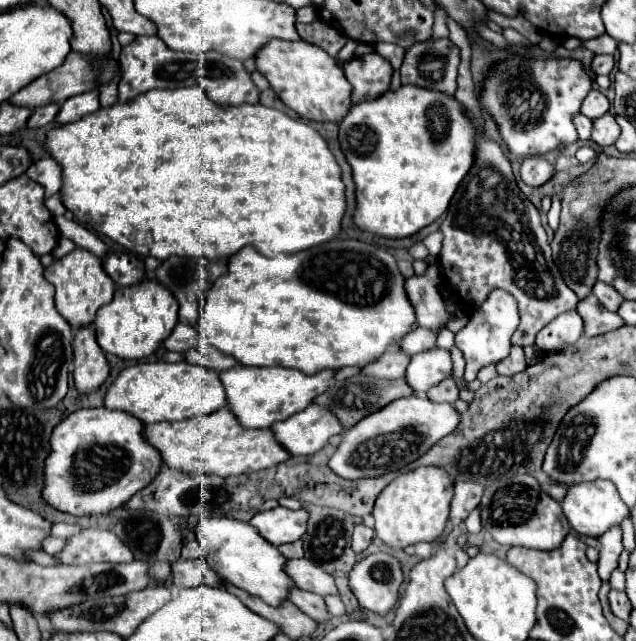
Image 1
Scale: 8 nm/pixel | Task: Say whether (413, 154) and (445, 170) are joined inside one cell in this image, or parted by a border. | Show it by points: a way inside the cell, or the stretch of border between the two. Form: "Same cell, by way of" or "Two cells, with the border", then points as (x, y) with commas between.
Same cell, by way of (429, 157)

